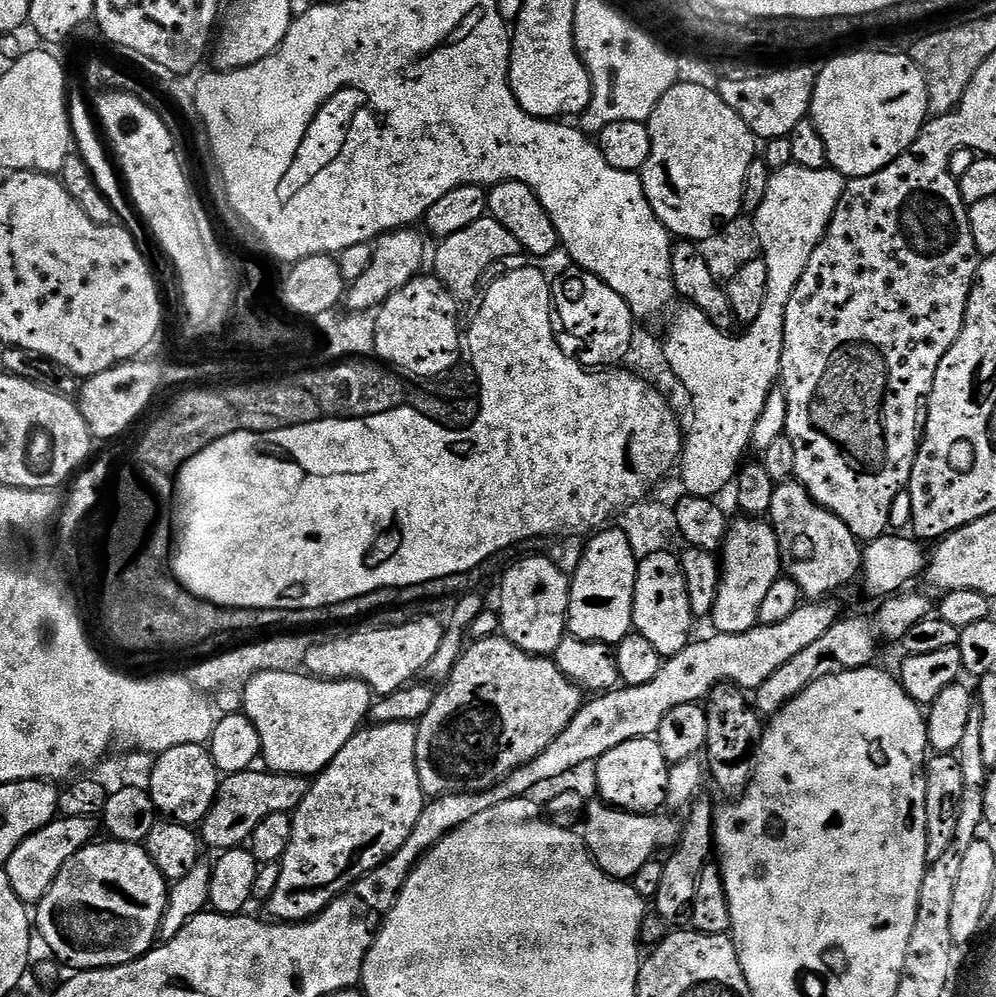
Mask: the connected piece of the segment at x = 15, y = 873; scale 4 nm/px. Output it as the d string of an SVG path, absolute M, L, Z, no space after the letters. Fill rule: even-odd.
M69 816L59 817L30 835L15 849L4 865L4 871L14 886L15 893L25 904L39 903L41 897L51 890L57 876L65 865L81 848L91 843L100 831L93 817Z

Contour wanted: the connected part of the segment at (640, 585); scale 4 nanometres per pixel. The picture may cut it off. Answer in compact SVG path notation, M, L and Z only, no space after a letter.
M669 550L643 557L636 569L636 585L634 586L632 627L642 634L642 638L648 639L653 644L654 650L658 650L658 654L665 658L681 652L694 636L694 633L692 633L694 617L690 606L690 594L686 586L682 560L679 555L675 556L674 553L675 551Z

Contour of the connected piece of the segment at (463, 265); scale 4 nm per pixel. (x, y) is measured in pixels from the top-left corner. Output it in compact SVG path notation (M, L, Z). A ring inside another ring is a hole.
M490 214L466 226L466 230L458 230L458 234L443 237L437 244L440 245L436 248L434 274L457 298L469 293L470 290L479 289L480 279L491 270L495 260L521 255L522 252L518 238L514 238L514 234L510 234L510 230L506 230L506 226L502 226Z

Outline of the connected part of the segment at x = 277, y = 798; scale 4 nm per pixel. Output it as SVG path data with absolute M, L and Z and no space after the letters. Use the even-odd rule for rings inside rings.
M269 770L256 771L237 772L221 783L216 801L202 821L202 840L207 847L209 844L219 850L239 848L271 812L295 813L306 798L310 784L305 777L280 775Z

